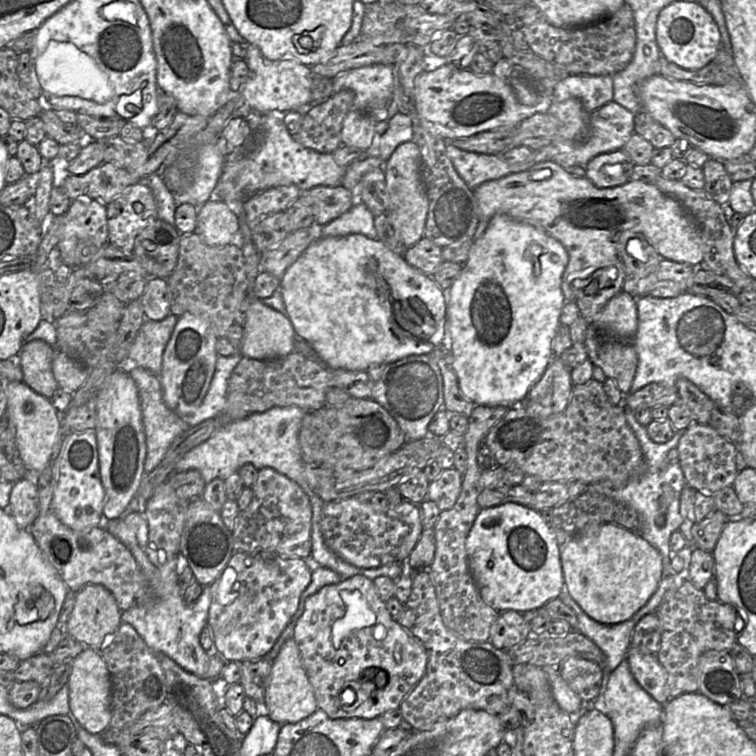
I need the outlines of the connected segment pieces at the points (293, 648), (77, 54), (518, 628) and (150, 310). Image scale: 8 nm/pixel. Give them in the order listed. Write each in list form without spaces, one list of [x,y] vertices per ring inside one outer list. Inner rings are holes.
[[[290,638],[283,643],[279,654],[272,662],[263,705],[266,715],[279,724],[299,722],[318,709],[314,689],[309,681],[301,652],[294,638]]]
[[[49,42],[45,51],[36,58],[35,68],[41,87],[55,96],[77,96],[100,104],[113,97],[107,75],[89,55],[70,42]]]
[[[513,610],[499,613],[490,627],[489,642],[498,649],[507,650],[532,635],[529,620]]]
[[[149,277],[140,299],[146,320],[161,321],[171,314],[167,279]]]

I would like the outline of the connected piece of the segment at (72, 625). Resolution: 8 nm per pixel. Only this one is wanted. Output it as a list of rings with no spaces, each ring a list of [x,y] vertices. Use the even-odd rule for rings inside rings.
[[[86,584],[76,593],[75,599],[73,610],[63,626],[64,632],[84,646],[100,651],[110,637],[118,630],[122,622],[122,611],[114,595],[100,584]]]

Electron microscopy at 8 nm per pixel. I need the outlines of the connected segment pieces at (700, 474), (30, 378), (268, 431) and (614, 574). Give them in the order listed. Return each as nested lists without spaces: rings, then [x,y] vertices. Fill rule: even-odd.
[[[693,422],[684,431],[676,447],[687,485],[696,491],[713,494],[725,487],[733,486],[738,469],[735,463],[736,444],[721,436],[709,425]]]
[[[37,339],[24,344],[19,354],[23,382],[49,400],[59,388],[52,371],[54,351],[54,346]]]
[[[298,406],[273,407],[263,413],[254,413],[229,423],[216,431],[208,440],[186,452],[176,463],[175,472],[198,470],[205,484],[208,484],[216,478],[225,480],[248,463],[257,470],[272,468],[296,482],[309,497],[312,507],[311,561],[313,565],[329,568],[343,578],[360,574],[372,581],[378,576],[387,576],[396,580],[402,575],[405,562],[394,562],[376,568],[359,568],[341,559],[325,544],[320,527],[324,501],[311,489],[303,476],[303,461],[300,454],[299,430],[303,417],[308,411]]]
[[[615,523],[589,524],[561,547],[565,586],[594,620],[615,624],[630,619],[655,592],[663,578],[660,552],[639,533]]]

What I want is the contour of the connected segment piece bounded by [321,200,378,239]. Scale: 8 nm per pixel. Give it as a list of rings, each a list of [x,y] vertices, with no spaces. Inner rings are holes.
[[[360,200],[339,217],[321,228],[321,237],[363,234],[369,238],[378,238],[374,227],[374,214]]]

